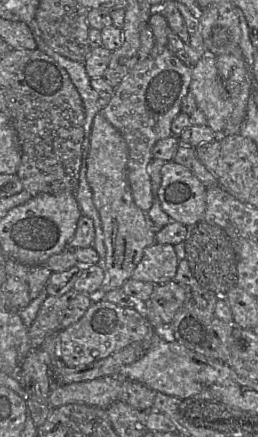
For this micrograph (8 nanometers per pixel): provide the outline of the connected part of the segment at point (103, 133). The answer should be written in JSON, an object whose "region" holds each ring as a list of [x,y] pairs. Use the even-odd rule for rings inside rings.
{"region":[[[102,114],[94,116],[88,136],[88,150],[77,187],[89,189],[101,220],[106,255],[97,263],[105,270],[101,291],[121,289],[142,259],[144,249],[156,244],[152,222],[134,202],[127,179],[128,146],[120,132]]]}

